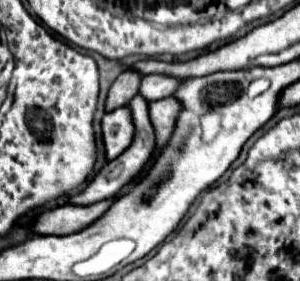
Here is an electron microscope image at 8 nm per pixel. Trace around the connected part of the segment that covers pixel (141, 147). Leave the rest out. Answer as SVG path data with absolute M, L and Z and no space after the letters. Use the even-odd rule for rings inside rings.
M135 95L133 101L129 101L131 119L133 119L133 125L135 125L135 135L133 135L131 145L129 145L117 159L109 161L109 163L91 179L91 183L89 183L83 191L71 195L71 197L69 197L69 203L73 203L73 205L91 205L91 203L97 203L97 201L103 201L103 199L113 197L113 195L115 195L125 183L129 183L129 181L141 171L141 167L149 161L149 157L151 157L153 149L155 149L155 133L153 133L151 121L149 121L147 105L149 105L149 101L145 101L145 99L139 97L139 95Z

